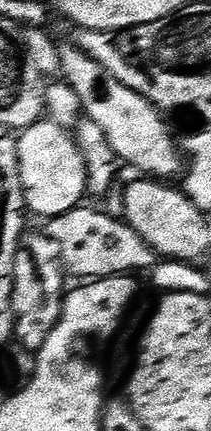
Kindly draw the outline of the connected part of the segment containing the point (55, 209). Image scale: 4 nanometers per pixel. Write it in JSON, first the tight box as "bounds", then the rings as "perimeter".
{"bounds":[17,121,86,217],"perimeter":[[[39,121],[27,127],[17,136],[18,168],[22,182],[22,195],[26,198],[26,206],[32,212],[45,217],[53,217],[68,213],[72,208],[83,202],[82,195],[86,190],[86,166],[80,149],[74,143],[74,136],[67,128],[49,121]]]}

